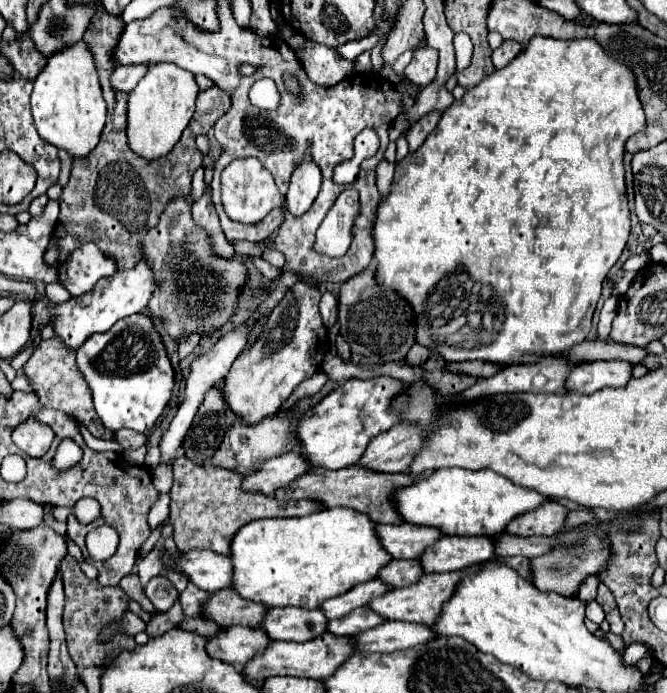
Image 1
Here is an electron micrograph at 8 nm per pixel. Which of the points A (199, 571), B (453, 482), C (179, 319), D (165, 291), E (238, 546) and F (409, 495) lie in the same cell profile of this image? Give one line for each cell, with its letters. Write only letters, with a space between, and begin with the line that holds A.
A
B F
C D
E

